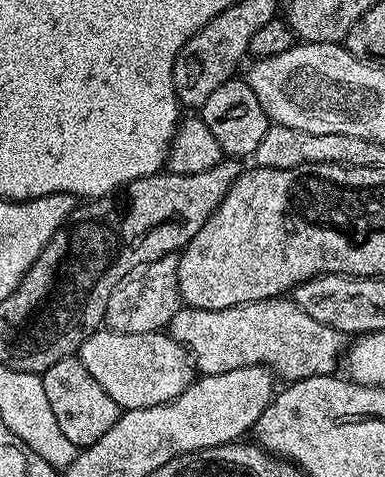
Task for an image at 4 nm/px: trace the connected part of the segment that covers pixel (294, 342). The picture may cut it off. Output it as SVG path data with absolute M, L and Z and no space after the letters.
M287 297L233 305L229 309L197 309L183 305L170 321L169 334L184 347L199 375L264 366L280 380L294 381L336 374L335 366L338 363L340 366L345 355L343 332L321 325L321 321L313 321L305 309Z

